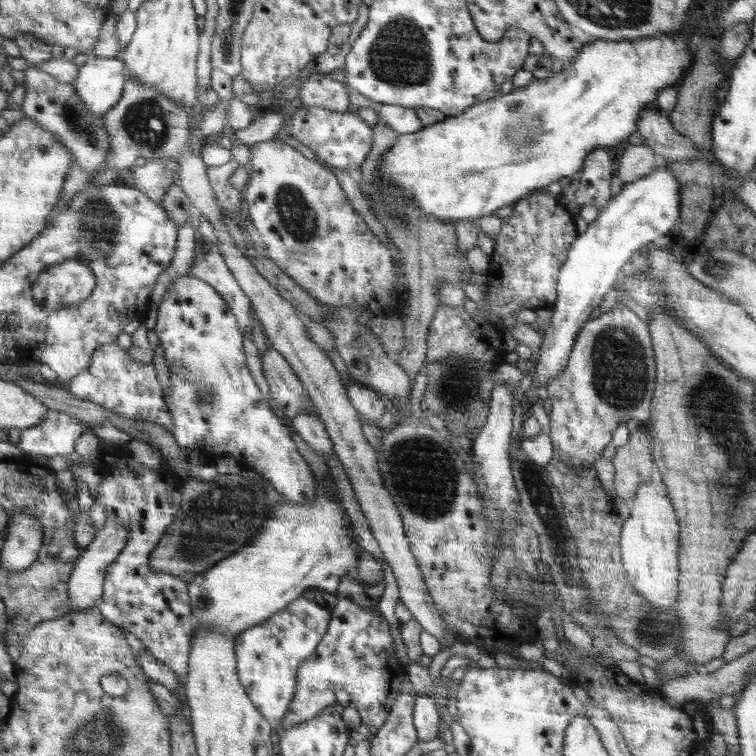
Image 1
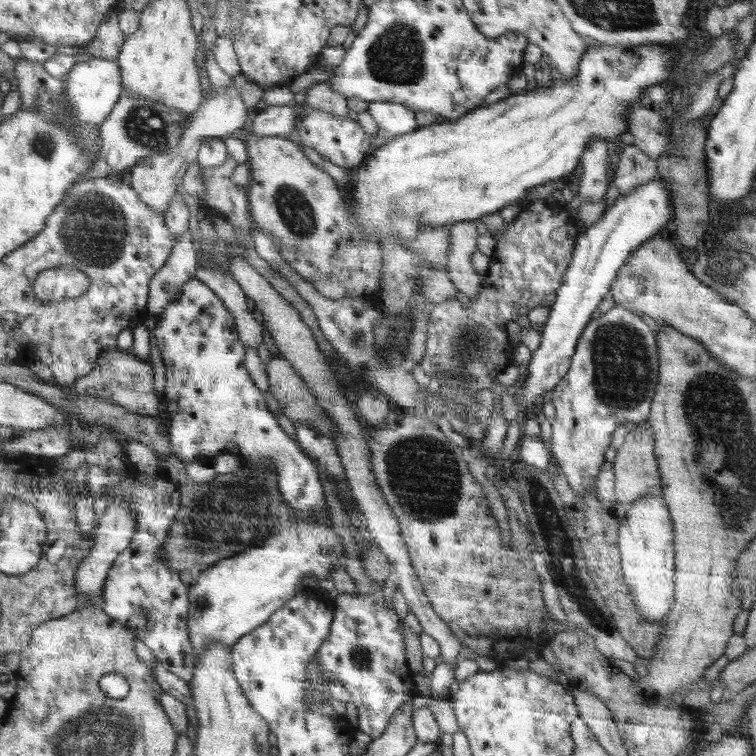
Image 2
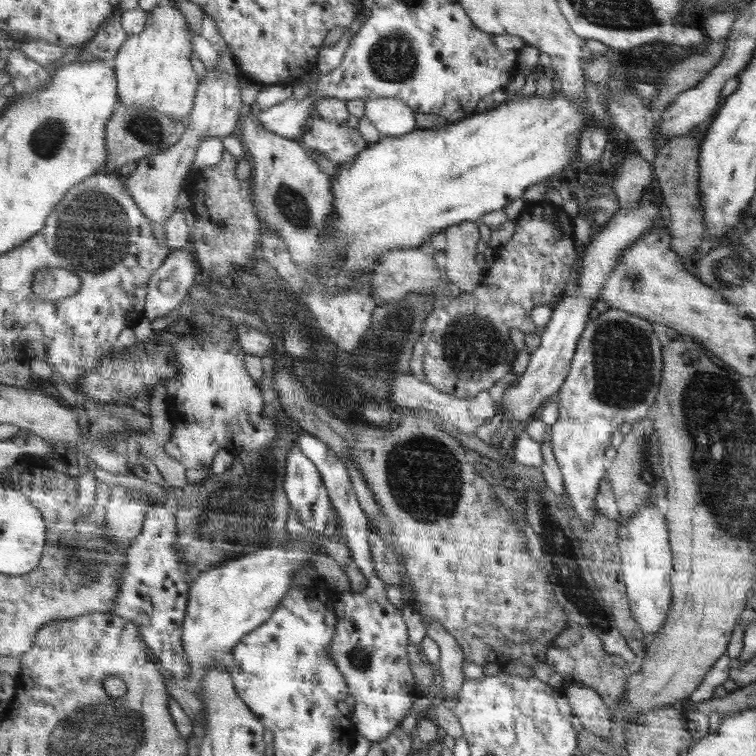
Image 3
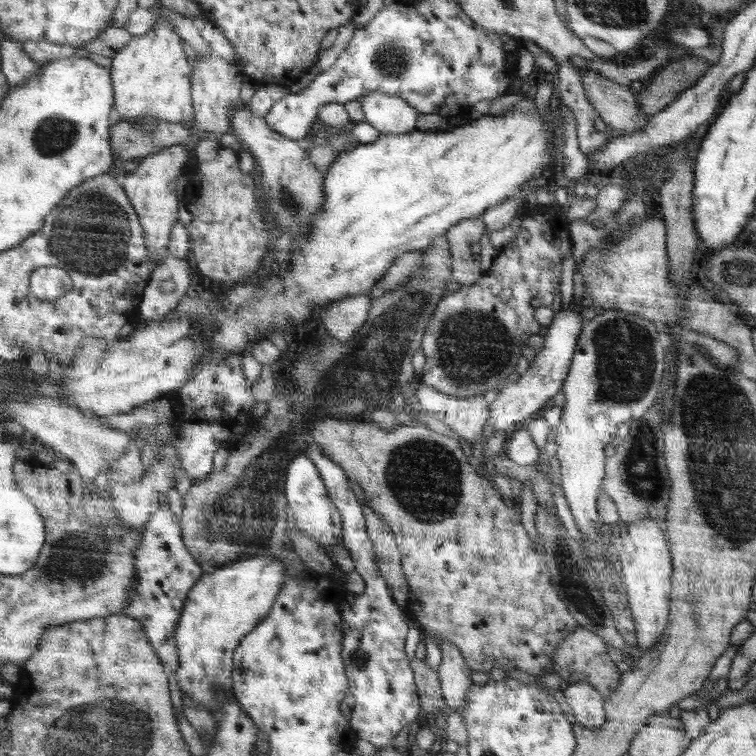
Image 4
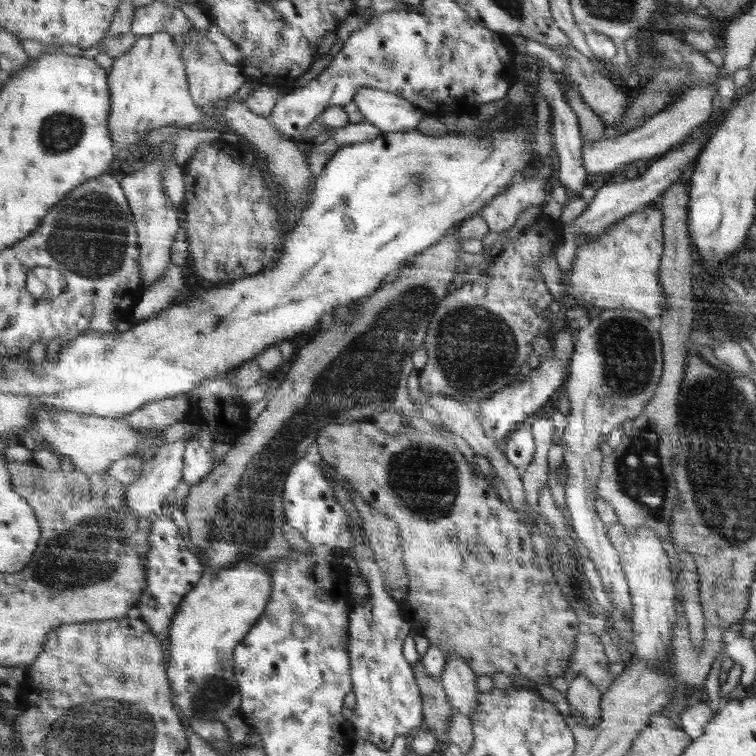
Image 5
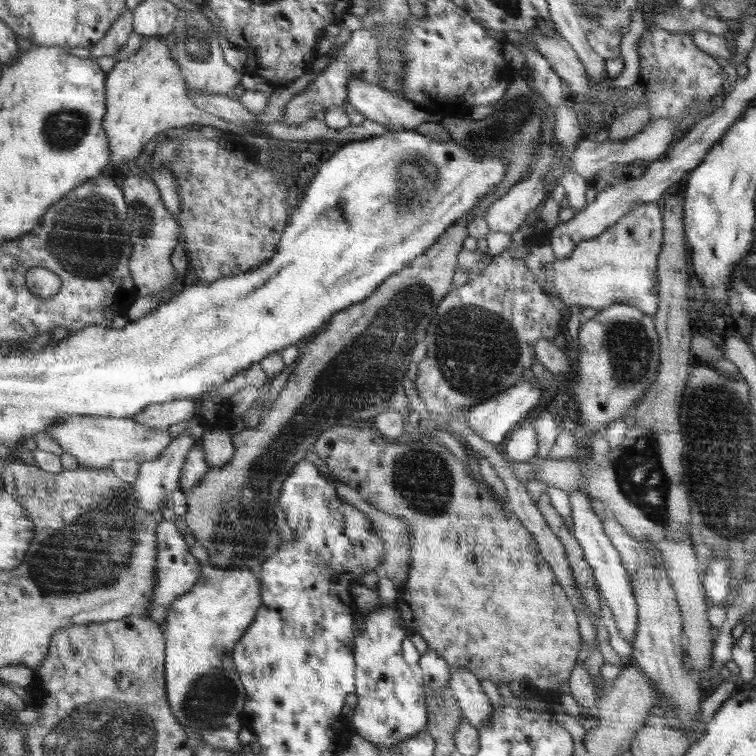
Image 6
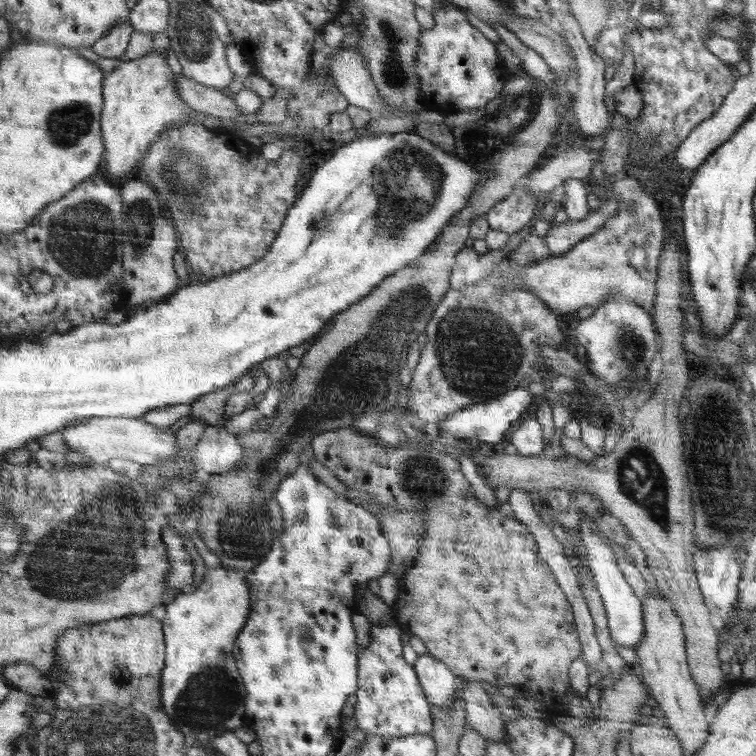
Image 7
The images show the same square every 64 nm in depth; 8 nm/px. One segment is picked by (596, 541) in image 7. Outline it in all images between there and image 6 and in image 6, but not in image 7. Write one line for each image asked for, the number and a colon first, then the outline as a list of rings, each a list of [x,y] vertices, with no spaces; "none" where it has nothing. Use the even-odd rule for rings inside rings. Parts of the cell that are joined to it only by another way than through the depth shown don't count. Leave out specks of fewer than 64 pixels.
6: [[[581,490],[569,492],[569,508],[571,508],[571,520],[573,520],[571,534],[577,540],[577,544],[583,548],[583,560],[593,570],[593,578],[597,582],[599,594],[603,596],[603,600],[607,602],[607,606],[611,610],[611,616],[617,624],[619,636],[629,638],[631,634],[637,632],[637,600],[635,600],[635,594],[633,594],[633,588],[629,582],[629,574],[623,568],[623,562],[619,558],[619,552],[615,552],[615,548],[611,546],[611,542],[603,534],[601,520],[593,514],[589,500],[591,498],[587,494],[583,494]]]

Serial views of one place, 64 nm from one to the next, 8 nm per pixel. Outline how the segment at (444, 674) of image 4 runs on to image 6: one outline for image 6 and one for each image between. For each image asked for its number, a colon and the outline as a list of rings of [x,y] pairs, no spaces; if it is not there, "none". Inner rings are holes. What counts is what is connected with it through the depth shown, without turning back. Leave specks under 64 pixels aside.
5: [[[445,656],[445,670],[439,678],[439,684],[447,694],[447,704],[453,706],[457,714],[465,714],[469,718],[479,706],[475,678],[475,672],[461,662],[459,656]]]
6: [[[453,668],[447,686],[461,710],[461,716],[473,724],[473,728],[483,728],[489,724],[491,704],[479,686],[479,678],[469,674],[465,668]]]

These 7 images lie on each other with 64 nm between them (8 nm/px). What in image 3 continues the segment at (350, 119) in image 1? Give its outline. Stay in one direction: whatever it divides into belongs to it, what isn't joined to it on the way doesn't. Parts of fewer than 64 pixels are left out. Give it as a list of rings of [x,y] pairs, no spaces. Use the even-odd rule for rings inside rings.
[[[319,114],[311,118],[311,122],[307,124],[307,132],[303,132],[301,140],[315,152],[323,152],[327,160],[337,166],[355,160],[355,156],[363,152],[369,144],[361,138],[355,124],[351,122],[339,124]]]

